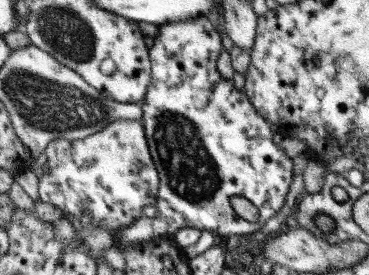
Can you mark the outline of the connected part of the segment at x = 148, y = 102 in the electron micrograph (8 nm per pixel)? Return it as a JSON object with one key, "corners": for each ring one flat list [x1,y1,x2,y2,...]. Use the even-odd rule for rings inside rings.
{"corners":[[195,16,195,18,186,18,182,21,163,23,157,26,157,36,154,37,153,46,149,48,148,59,150,62,150,77,147,83,145,91,145,98,139,104,142,116,140,121,144,130,146,143,148,146,151,160,155,165,158,176,158,189,156,194,156,201,154,206,157,209,159,215,154,218,138,218,134,220,132,224,126,226,123,230,120,230,120,234,117,234,118,239,114,241,115,248,125,248,125,246,133,246,133,244,141,244,141,242,147,242,151,240,155,235,171,236,178,228,197,228,197,230,207,230,218,232,219,234,237,234,239,236,243,234,252,234,259,230,264,225,264,222,275,214,281,208,283,201,285,200,285,194,289,184,291,184,292,166,293,161,289,158,279,147,278,144,273,144,271,130,269,124,265,122,255,110,251,104,247,101,244,91,235,89,232,80,227,80,221,76,220,72,216,69,216,60,218,54,221,53,223,47,219,38,218,32,214,30,211,22,203,16],[231,196,243,196,257,208,258,219,256,222,248,222,235,215,233,209,229,205,229,198]]}

